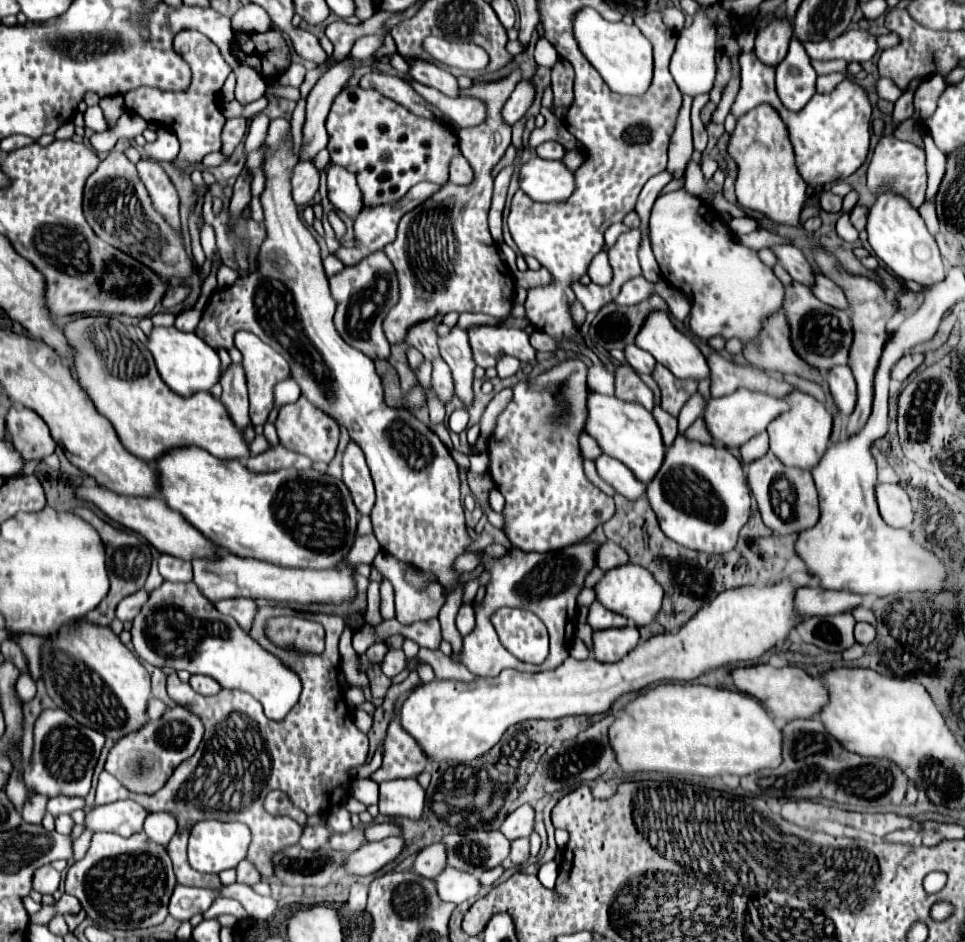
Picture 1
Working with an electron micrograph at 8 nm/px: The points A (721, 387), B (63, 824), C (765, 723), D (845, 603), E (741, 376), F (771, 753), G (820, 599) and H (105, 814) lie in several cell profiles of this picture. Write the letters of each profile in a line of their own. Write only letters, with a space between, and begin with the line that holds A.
A E
B
C F
D G
H

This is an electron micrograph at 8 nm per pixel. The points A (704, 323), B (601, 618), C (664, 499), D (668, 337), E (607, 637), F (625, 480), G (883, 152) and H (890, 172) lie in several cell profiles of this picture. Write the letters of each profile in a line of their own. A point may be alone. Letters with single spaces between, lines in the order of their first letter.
A
B
C
D
E
F
G H

